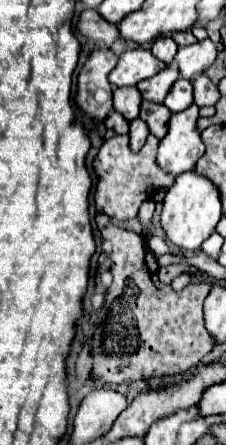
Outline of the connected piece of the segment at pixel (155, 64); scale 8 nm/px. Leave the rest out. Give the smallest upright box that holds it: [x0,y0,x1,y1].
[110,48,166,86]

